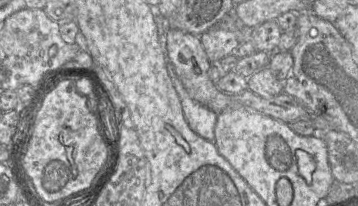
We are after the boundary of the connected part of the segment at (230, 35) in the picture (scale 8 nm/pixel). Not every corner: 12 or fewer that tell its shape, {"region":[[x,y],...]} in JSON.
{"region":[[213,27],[199,37],[210,62],[219,62],[249,38],[251,29]]}

